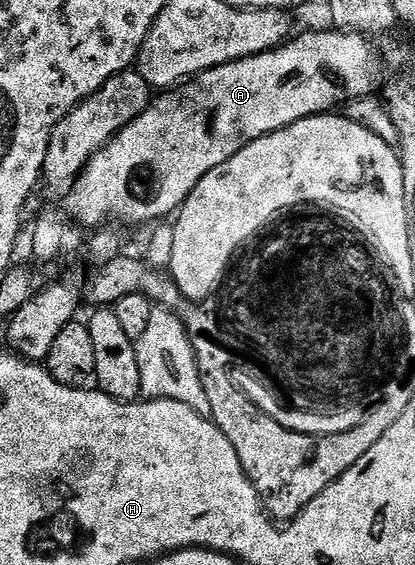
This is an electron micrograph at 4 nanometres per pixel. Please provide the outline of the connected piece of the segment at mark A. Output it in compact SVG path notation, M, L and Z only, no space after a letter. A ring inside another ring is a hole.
M328 31L305 32L270 52L215 66L178 84L176 88L154 95L147 110L143 110L139 118L131 121L108 146L101 148L89 160L66 197L66 211L71 216L73 214L83 227L92 230L104 229L108 220L118 220L121 224L164 221L180 209L191 190L195 190L195 186L199 186L202 178L211 174L215 166L223 166L223 162L235 158L235 154L251 142L306 120L308 116L332 113L336 104L344 106L351 100L374 95L383 80L383 60L379 52L360 32ZM145 167L153 171L157 181L153 184L149 200L140 200L133 193L133 179L137 171Z

